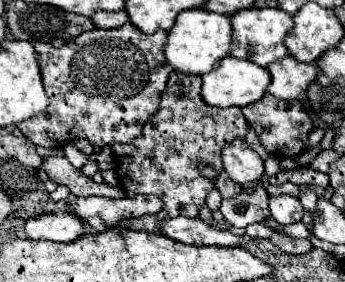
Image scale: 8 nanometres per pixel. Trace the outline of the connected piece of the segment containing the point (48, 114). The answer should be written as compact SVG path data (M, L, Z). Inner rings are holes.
M124 23L116 29L94 29L84 31L82 37L64 43L62 47L52 47L44 41L32 41L34 51L38 51L38 65L42 71L42 83L50 97L50 105L40 115L26 119L18 129L34 145L42 147L62 147L72 139L86 139L94 147L104 147L112 143L130 143L138 137L138 129L158 111L162 91L166 87L172 67L164 57L166 31L156 31L154 35L144 35L132 23Z

